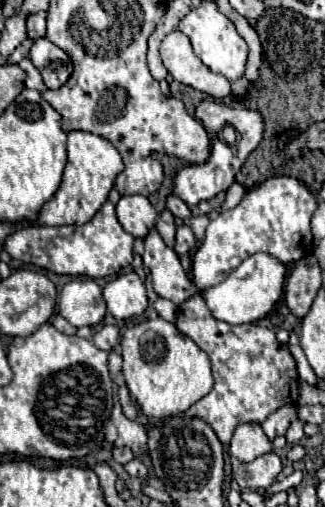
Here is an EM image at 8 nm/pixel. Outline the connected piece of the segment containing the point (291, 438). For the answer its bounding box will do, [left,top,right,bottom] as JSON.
[285,420,305,444]

